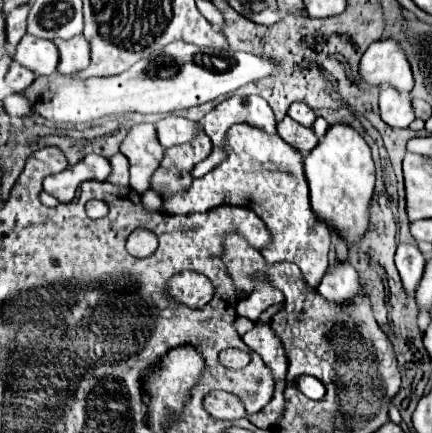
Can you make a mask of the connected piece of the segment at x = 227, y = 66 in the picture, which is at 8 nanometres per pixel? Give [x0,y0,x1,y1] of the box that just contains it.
[22,42,278,124]

